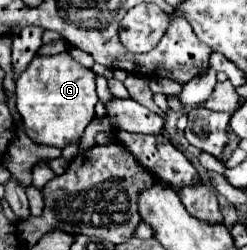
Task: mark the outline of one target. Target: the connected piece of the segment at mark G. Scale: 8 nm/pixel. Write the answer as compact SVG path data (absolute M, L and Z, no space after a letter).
M62 52L56 56L34 56L34 60L28 64L28 68L22 72L22 76L16 80L16 96L18 96L16 106L24 120L24 130L26 130L28 138L34 144L54 146L60 150L82 138L84 128L94 120L94 106L98 104L94 72L90 68L84 68L78 62L74 62L68 52Z

